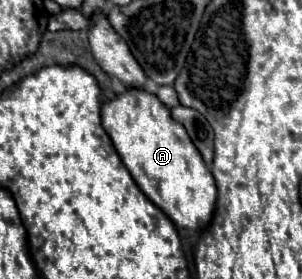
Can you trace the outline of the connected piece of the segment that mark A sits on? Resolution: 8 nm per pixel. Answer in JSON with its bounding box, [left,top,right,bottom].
[103,88,217,230]

